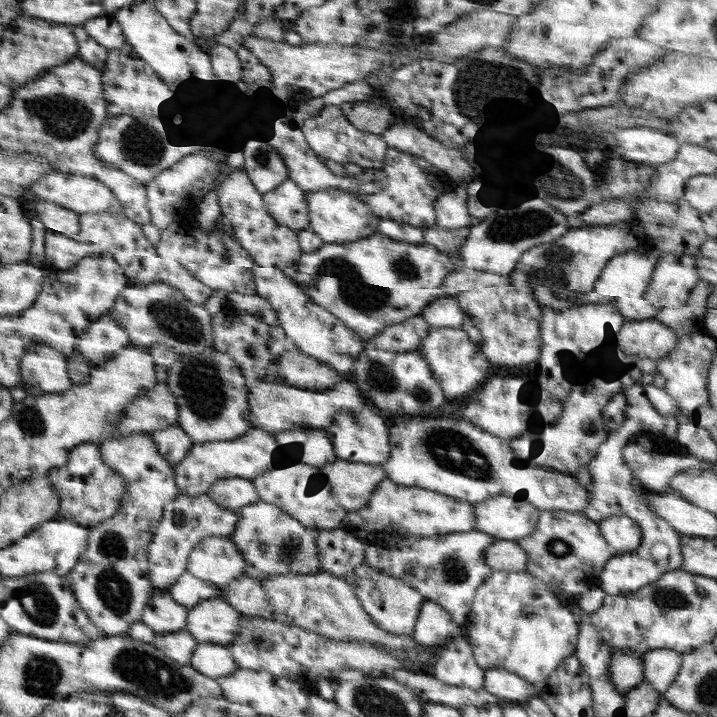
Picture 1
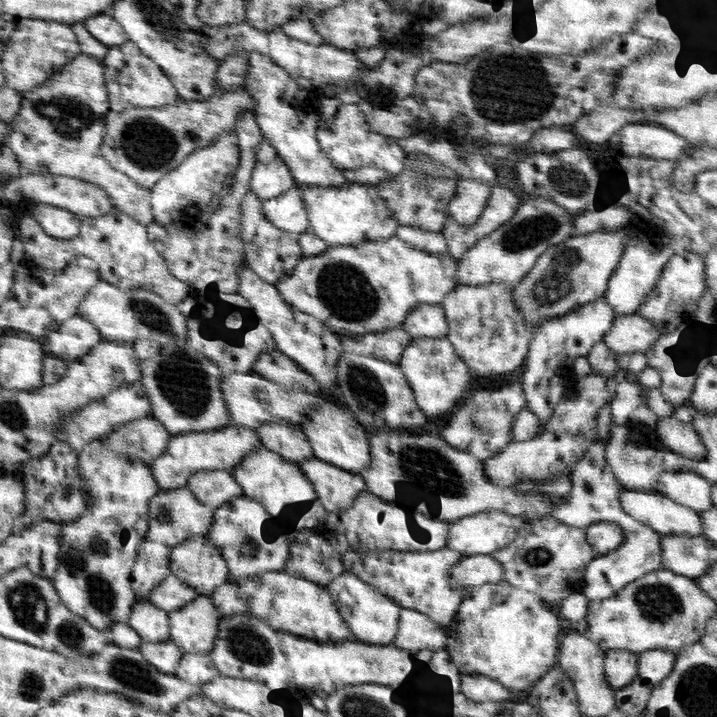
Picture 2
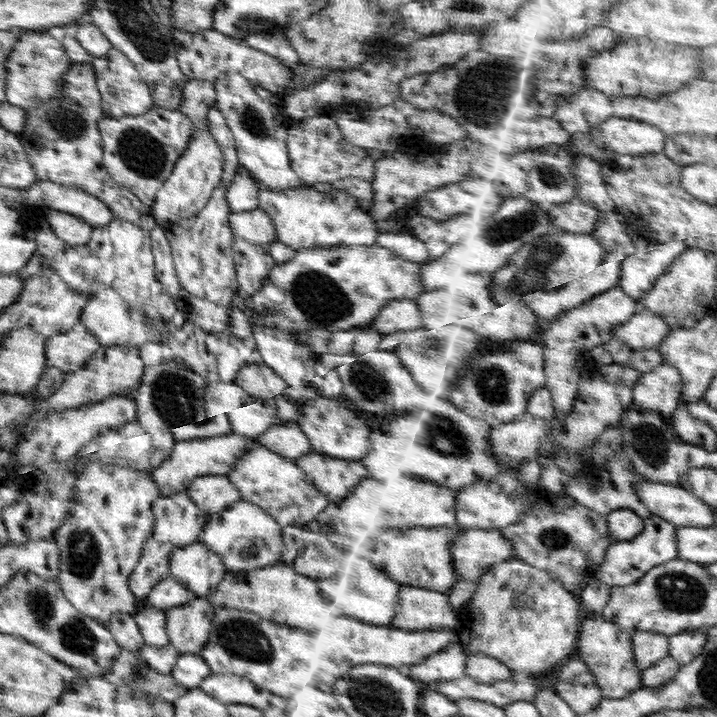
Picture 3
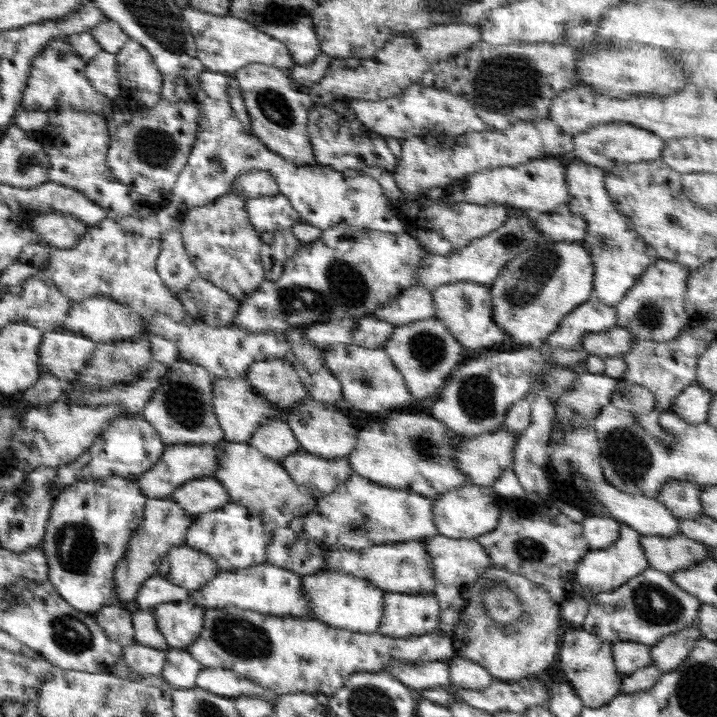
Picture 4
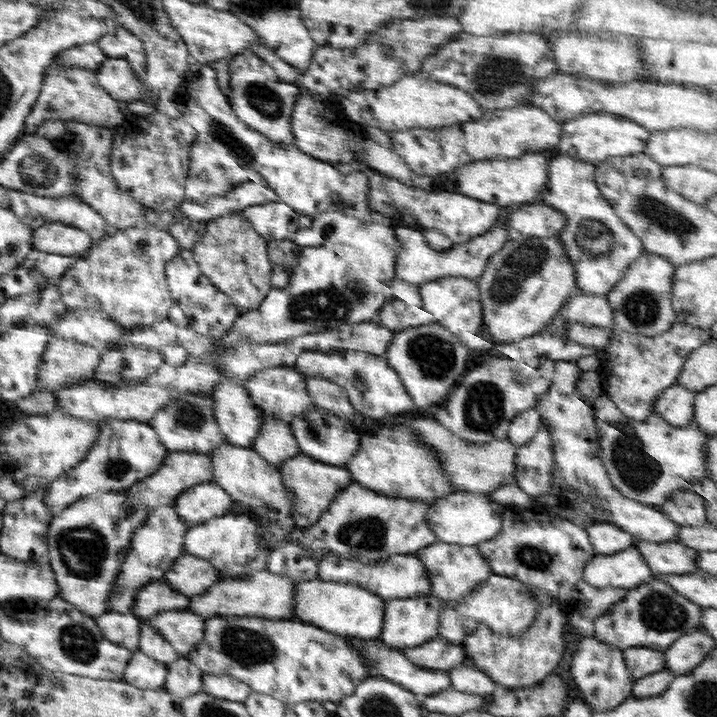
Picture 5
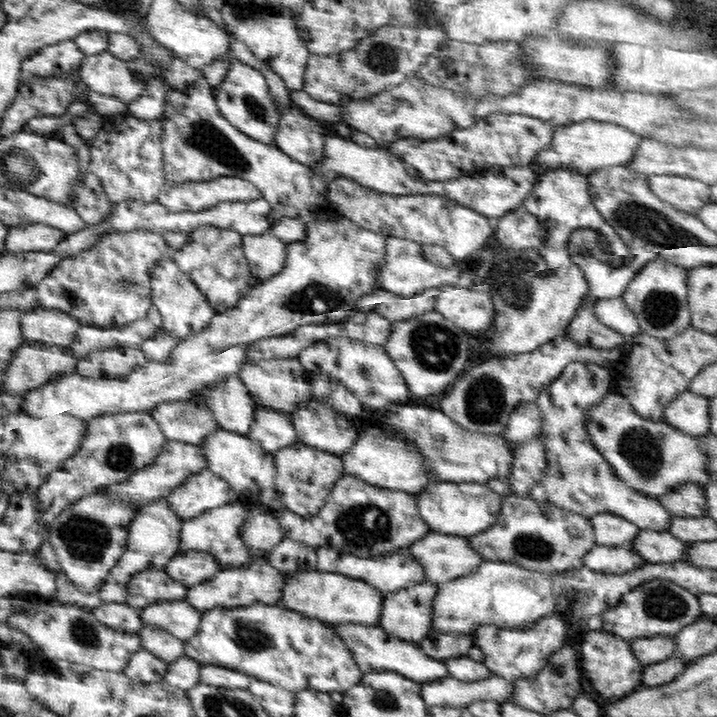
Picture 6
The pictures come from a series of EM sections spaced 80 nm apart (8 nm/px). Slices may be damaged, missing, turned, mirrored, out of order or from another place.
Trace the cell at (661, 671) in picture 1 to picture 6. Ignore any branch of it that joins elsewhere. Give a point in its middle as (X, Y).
(704, 637)

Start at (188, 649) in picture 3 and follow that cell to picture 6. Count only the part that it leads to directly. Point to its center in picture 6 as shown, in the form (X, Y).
(178, 618)

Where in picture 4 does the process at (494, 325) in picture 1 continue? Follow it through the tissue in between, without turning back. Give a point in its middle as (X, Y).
(466, 309)

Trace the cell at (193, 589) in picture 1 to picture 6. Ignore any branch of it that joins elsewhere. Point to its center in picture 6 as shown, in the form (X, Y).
(152, 587)

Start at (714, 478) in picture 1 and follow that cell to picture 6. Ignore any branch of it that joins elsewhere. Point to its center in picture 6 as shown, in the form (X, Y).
(688, 501)

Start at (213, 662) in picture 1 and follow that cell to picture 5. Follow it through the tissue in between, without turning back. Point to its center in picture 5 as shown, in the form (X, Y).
(184, 680)

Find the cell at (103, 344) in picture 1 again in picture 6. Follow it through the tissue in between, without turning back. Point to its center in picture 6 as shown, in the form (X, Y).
(35, 365)

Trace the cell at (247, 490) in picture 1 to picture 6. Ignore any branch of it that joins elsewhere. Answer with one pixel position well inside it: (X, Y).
(203, 493)

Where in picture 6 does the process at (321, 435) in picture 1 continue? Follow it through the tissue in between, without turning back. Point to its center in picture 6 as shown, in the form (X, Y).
(271, 431)

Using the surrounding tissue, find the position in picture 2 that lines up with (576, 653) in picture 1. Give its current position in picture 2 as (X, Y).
(562, 658)

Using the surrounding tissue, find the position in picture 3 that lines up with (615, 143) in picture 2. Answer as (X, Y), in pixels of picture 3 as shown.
(604, 139)

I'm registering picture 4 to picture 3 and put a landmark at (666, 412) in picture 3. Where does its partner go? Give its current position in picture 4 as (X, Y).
(642, 420)

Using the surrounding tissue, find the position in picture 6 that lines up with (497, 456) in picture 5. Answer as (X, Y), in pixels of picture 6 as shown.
(501, 446)

